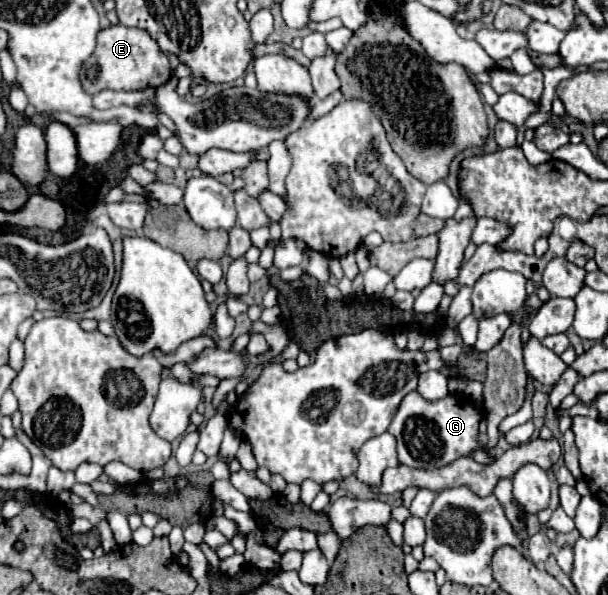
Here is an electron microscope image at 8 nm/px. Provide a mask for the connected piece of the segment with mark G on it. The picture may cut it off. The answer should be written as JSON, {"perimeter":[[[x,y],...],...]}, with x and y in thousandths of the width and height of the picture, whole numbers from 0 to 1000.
{"perimeter":[[[673,659],[653,689],[640,726],[653,736],[660,780],[676,787],[725,787],[742,780],[748,770],[768,766],[785,753],[798,753],[798,719],[798,699],[765,666],[735,666],[729,672],[702,676],[689,659]]]}

